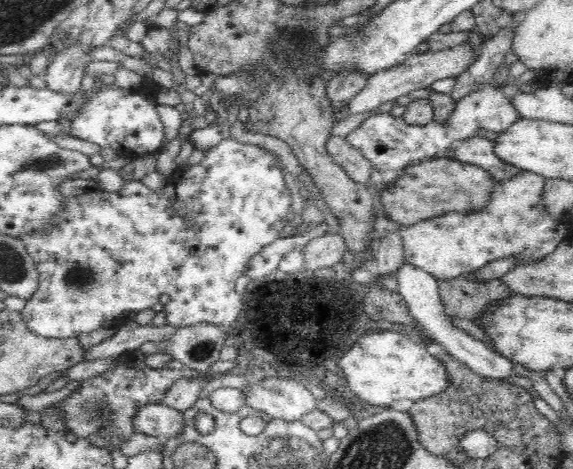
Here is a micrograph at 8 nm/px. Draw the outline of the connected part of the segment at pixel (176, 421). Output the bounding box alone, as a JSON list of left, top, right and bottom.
[132,403,185,441]

